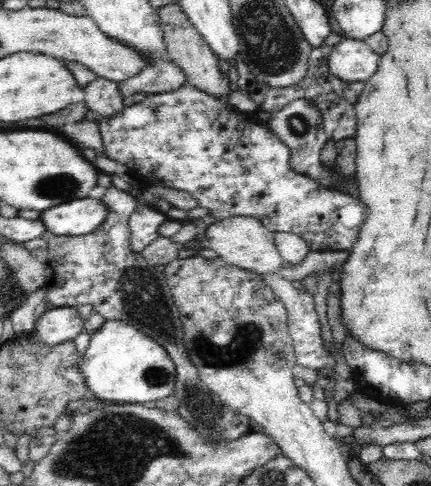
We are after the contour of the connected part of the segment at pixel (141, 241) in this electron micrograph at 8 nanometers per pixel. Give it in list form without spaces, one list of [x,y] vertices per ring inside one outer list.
[[[139,204],[129,218],[130,249],[134,253],[141,253],[159,237],[158,227],[167,218],[167,215],[158,208]]]

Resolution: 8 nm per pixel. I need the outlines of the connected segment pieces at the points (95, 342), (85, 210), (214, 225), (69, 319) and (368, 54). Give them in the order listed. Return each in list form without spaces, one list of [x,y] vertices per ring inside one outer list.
[[[107,320],[91,334],[89,346],[82,354],[80,372],[94,396],[128,404],[166,398],[173,394],[176,382],[175,364],[166,349],[121,320]]]
[[[76,198],[41,211],[39,219],[47,232],[58,236],[90,234],[107,215],[107,208],[100,199]]]
[[[230,216],[220,218],[218,222],[209,222],[205,232],[205,247],[214,250],[222,261],[254,272],[258,275],[277,272],[284,264],[280,251],[274,242],[274,232],[268,230],[256,218],[248,216]]]
[[[74,307],[47,309],[35,322],[33,337],[46,346],[74,340],[84,332],[85,321]]]
[[[342,38],[339,44],[331,48],[329,70],[332,77],[344,83],[365,83],[379,68],[381,56],[372,51],[365,41]]]

